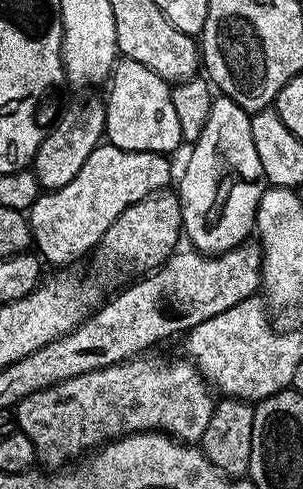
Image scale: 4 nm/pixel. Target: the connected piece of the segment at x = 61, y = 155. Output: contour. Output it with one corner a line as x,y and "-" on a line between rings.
96,97
89,99
85,105
72,105
60,117
60,122
52,130
45,132
36,149
36,156
30,166
35,173
41,190
51,191
58,187
66,187
78,171
82,171
82,163
90,159
97,145
101,144
104,132
104,106
105,102

